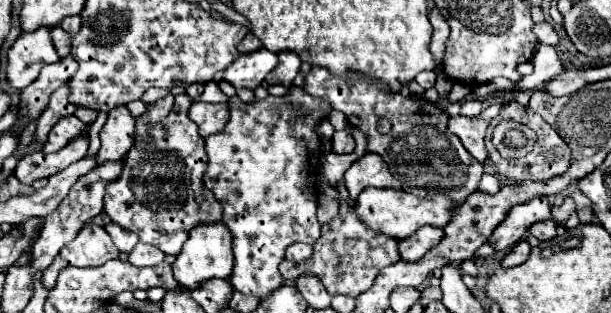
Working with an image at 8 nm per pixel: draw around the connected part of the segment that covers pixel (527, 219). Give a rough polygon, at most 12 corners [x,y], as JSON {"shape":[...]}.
{"shape":[[548,197],[512,207],[490,241],[516,245],[530,225],[554,219]]}

